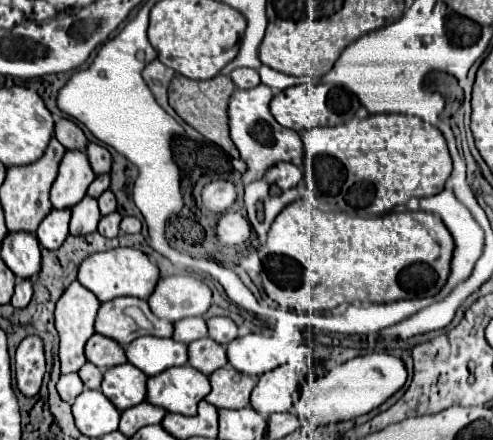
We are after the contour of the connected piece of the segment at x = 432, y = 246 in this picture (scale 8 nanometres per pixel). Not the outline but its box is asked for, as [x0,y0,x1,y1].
[258,195,454,313]

